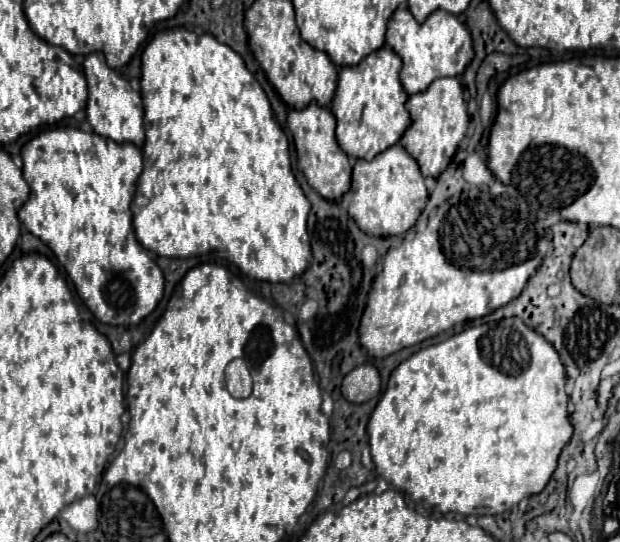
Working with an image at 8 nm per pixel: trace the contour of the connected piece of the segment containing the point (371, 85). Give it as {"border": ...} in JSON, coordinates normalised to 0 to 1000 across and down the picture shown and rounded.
{"border":[[[627,85],[598,96],[573,122],[553,122],[547,129],[534,207],[544,221],[544,262],[563,292],[602,295],[611,280],[640,266],[663,229],[653,203],[656,170],[644,151],[644,133],[647,107]]]}

